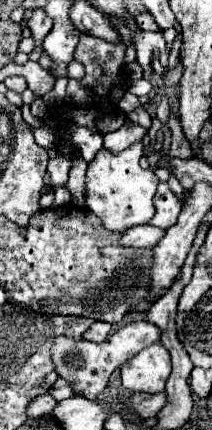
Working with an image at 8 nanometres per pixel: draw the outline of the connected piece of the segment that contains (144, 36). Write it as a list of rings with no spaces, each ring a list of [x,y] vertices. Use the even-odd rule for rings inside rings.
[[[139,31],[139,33],[137,33],[137,43],[135,43],[135,47],[137,47],[137,63],[139,63],[141,69],[143,69],[143,79],[153,85],[153,89],[151,89],[151,93],[149,93],[149,97],[153,97],[157,83],[155,83],[155,73],[153,73],[153,69],[151,69],[151,51],[157,49],[157,47],[159,47],[159,49],[165,49],[163,33],[161,33],[161,31],[157,31],[157,33]]]

